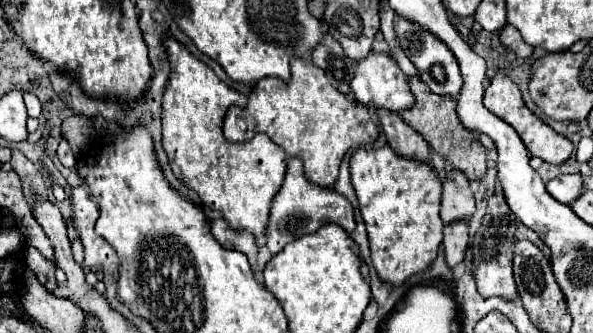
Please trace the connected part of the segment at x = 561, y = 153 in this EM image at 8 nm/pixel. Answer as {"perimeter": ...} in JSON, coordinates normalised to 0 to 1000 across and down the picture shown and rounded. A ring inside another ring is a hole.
{"perimeter":[[[838,216],[835,234],[828,234],[828,246],[825,246],[821,270],[818,270],[818,300],[815,300],[815,312],[818,312],[821,330],[828,330],[831,342],[838,342],[841,354],[848,354],[855,372],[862,372],[862,378],[872,390],[872,402],[879,408],[879,420],[882,420],[882,432],[889,438],[889,450],[892,450],[895,468],[906,468],[906,474],[912,474],[912,480],[919,480],[919,486],[929,486],[929,492],[949,492],[949,486],[960,480],[960,468],[966,462],[966,450],[970,450],[970,444],[966,444],[966,426],[963,426],[960,414],[939,402],[929,378],[922,378],[919,366],[912,366],[912,360],[885,318],[882,294],[879,294],[879,270],[872,264],[872,252],[868,252],[855,222]]]}

